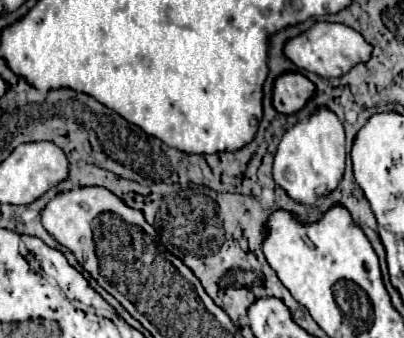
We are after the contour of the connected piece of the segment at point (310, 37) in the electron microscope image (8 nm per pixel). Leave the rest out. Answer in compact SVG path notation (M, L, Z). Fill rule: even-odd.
M315 22L305 32L289 38L283 44L283 54L297 66L319 76L341 76L357 62L369 58L369 44L353 28L333 22Z

